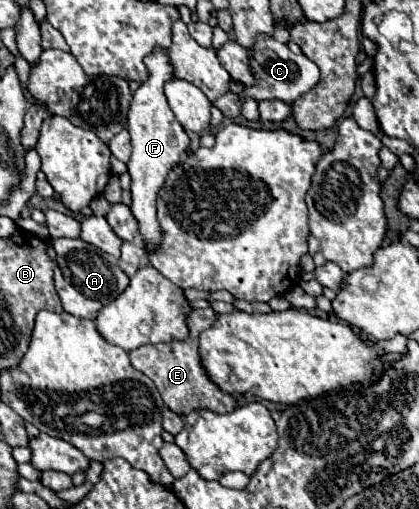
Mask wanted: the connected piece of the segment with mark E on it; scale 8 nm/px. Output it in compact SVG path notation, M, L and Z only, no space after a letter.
M194 309L194 311L190 313L190 317L188 317L190 337L188 337L186 341L142 345L142 347L130 351L132 367L138 369L138 371L142 371L144 375L148 375L148 377L156 383L156 387L158 387L158 391L160 391L164 403L166 403L174 413L178 413L178 415L182 415L182 417L188 415L190 411L196 411L196 409L210 409L210 411L214 411L214 413L230 413L230 411L236 409L236 399L234 399L232 395L224 393L224 391L222 391L214 381L210 381L210 377L206 375L206 371L204 371L202 363L200 363L200 353L198 353L198 335L200 335L204 329L212 327L214 321L216 321L216 313L214 313L214 309Z

